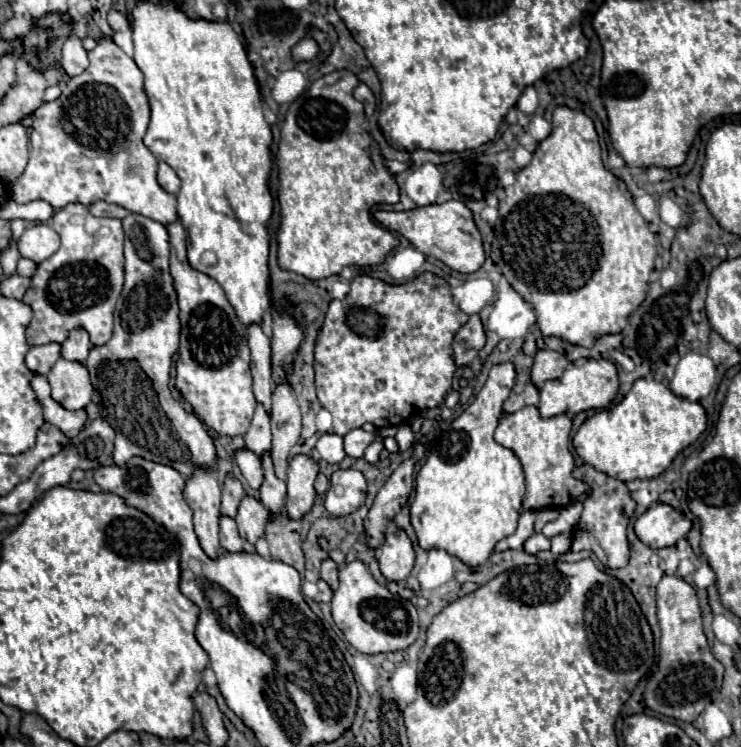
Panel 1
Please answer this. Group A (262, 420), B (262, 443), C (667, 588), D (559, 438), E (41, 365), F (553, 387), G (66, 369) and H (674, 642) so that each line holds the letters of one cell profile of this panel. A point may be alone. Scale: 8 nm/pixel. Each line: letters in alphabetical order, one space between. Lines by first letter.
A B
C H
D
E
F
G

